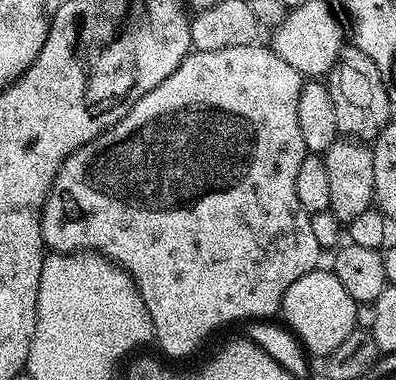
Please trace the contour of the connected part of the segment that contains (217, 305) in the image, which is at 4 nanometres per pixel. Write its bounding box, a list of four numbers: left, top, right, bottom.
[41,43,323,359]

